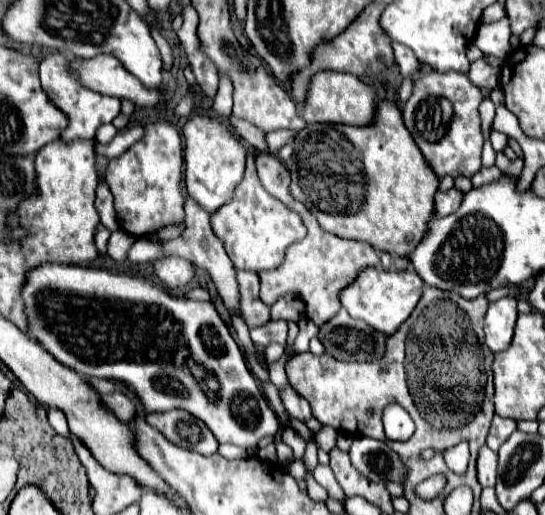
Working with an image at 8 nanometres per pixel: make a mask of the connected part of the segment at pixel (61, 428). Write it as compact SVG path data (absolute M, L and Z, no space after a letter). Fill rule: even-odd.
M55 408L48 409L48 421L59 435L71 439L71 433L69 433L69 427L67 427L67 420L62 411Z

